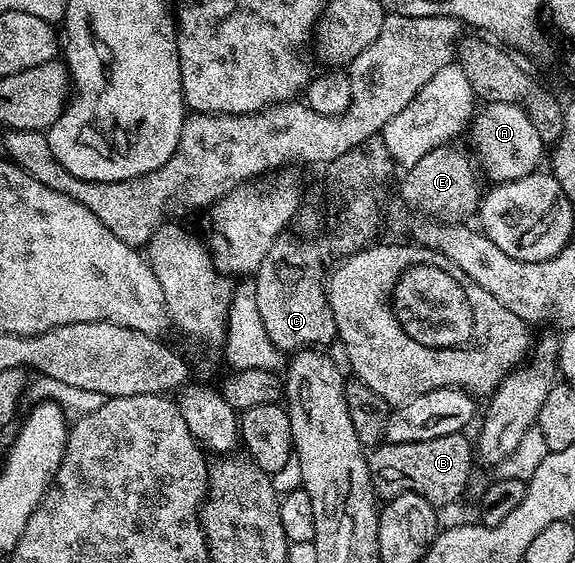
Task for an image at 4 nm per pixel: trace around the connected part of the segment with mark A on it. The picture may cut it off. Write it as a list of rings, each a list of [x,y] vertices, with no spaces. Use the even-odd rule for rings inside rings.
[[[494,101],[488,104],[485,104],[483,106],[484,110],[477,112],[475,114],[474,120],[476,119],[476,122],[473,123],[472,125],[472,141],[474,144],[476,144],[476,149],[478,152],[480,152],[480,157],[478,155],[478,161],[479,164],[482,166],[483,172],[484,169],[486,172],[488,172],[488,177],[489,177],[489,182],[492,183],[499,183],[499,182],[506,182],[506,181],[513,181],[514,179],[520,179],[522,177],[525,177],[526,175],[530,173],[537,172],[538,166],[536,165],[540,161],[540,156],[543,155],[543,153],[546,153],[546,146],[544,143],[544,140],[540,138],[540,132],[536,130],[534,127],[534,123],[532,122],[531,118],[528,117],[527,112],[519,104],[513,103],[511,101]]]

